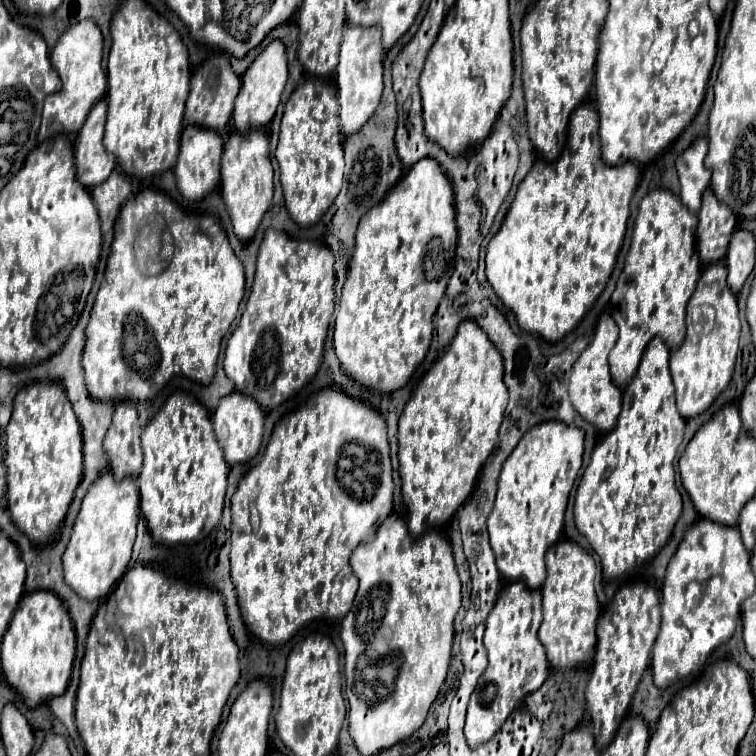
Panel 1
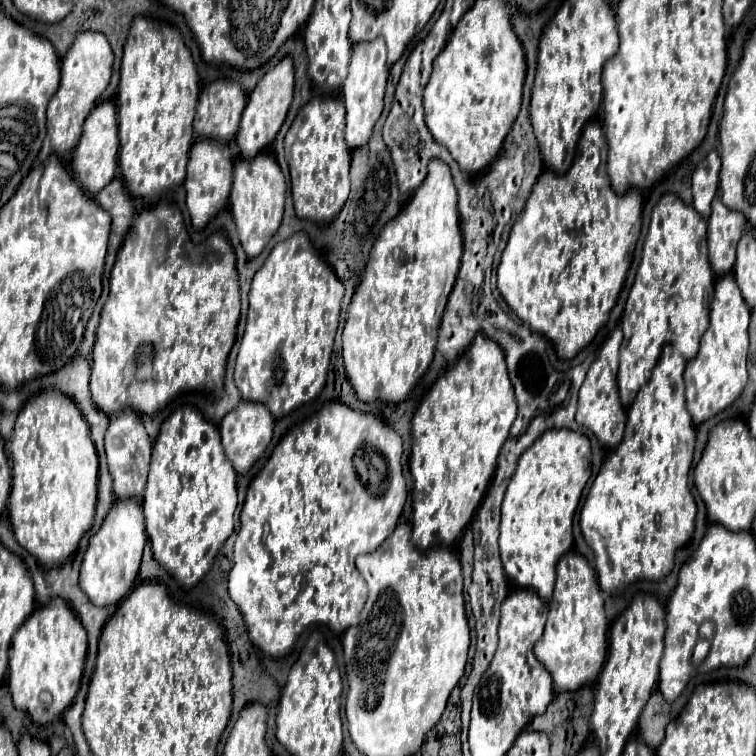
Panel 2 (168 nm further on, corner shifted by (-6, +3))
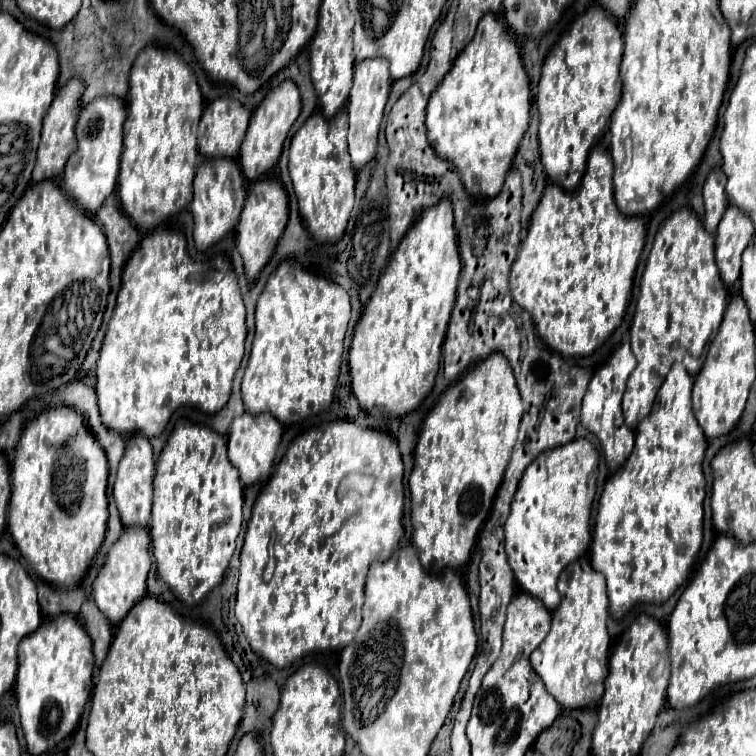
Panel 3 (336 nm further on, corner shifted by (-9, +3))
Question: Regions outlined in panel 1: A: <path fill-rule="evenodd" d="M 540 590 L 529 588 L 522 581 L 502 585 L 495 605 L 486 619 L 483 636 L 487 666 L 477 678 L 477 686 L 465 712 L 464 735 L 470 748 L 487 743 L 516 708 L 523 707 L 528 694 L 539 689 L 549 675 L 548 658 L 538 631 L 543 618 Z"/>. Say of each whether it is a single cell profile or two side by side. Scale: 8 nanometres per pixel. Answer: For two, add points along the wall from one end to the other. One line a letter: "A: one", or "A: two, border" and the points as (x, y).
A: one

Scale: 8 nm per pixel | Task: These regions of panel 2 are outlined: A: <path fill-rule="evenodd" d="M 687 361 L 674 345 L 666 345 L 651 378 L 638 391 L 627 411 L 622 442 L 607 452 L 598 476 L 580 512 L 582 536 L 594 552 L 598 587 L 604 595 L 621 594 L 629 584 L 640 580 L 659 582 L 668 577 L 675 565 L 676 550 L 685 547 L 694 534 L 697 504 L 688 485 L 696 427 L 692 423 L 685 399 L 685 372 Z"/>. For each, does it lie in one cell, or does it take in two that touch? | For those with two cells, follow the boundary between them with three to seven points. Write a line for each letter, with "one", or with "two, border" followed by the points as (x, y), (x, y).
A: one

